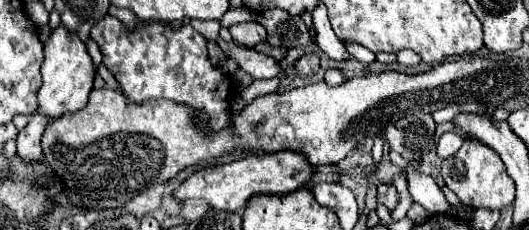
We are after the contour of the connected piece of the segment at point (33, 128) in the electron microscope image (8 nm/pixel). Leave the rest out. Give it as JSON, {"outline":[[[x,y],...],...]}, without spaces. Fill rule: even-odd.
{"outline":[[[34,111],[28,125],[18,133],[18,155],[24,161],[42,161],[40,137],[46,125],[48,125],[48,119],[44,119],[44,115]]]}

